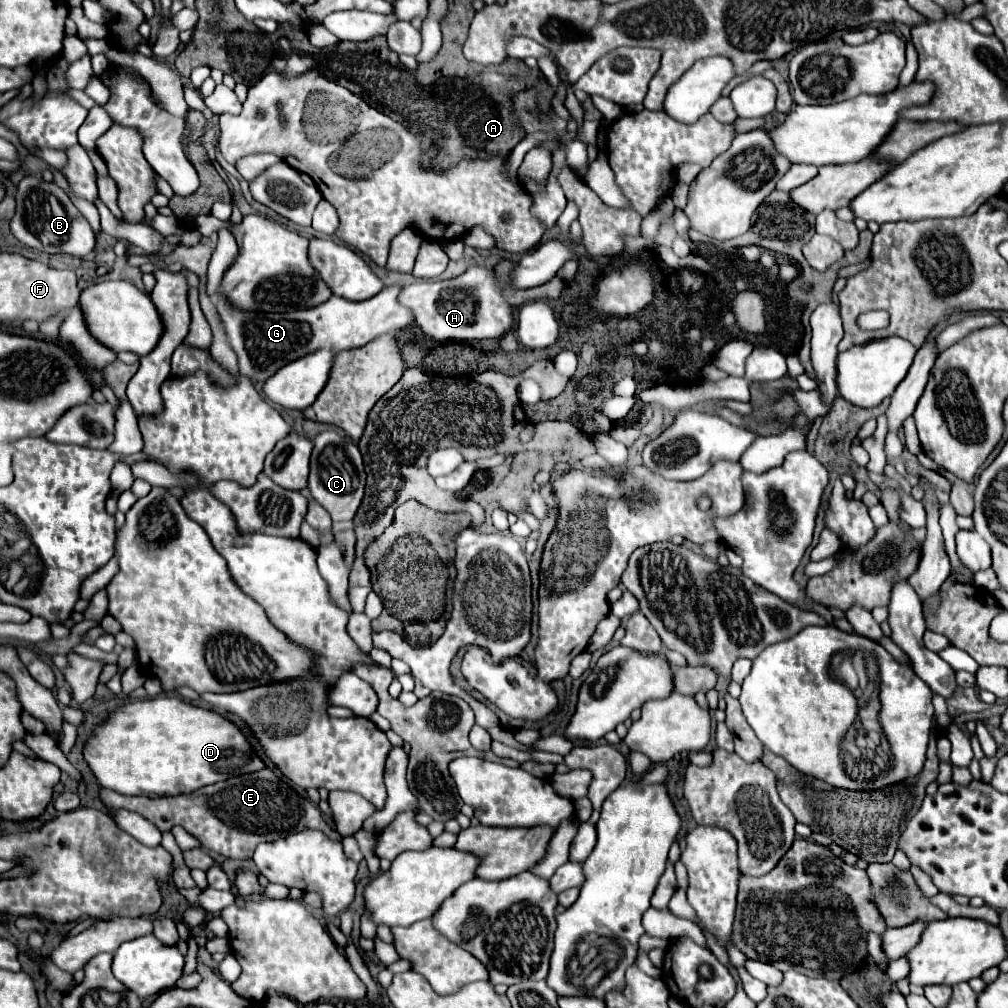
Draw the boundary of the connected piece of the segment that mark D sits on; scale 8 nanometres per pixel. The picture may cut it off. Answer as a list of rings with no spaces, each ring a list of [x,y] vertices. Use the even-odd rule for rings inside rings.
[[[170,695],[114,711],[86,743],[84,757],[98,783],[122,795],[180,795],[264,769],[264,761],[232,721]]]

